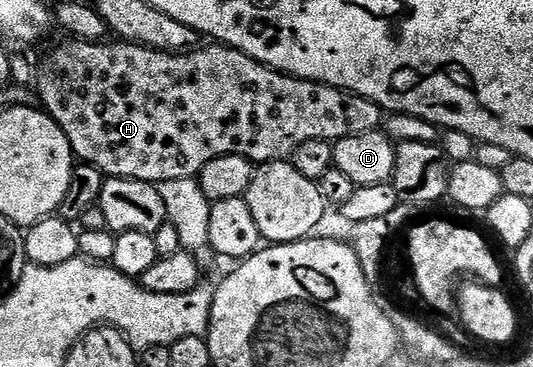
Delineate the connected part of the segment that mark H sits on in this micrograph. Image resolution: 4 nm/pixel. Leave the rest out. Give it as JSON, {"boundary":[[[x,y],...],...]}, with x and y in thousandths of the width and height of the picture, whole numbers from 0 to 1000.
{"boundary":[[[129,106],[128,120],[113,120],[83,166],[71,174],[66,248],[71,253],[73,281],[81,302],[96,316],[107,343],[124,365],[135,401],[135,422],[144,439],[174,447],[197,482],[227,480],[251,485],[266,496],[281,496],[295,507],[313,504],[319,490],[349,485],[351,490],[373,482],[379,452],[386,441],[402,441],[402,431],[418,425],[460,425],[475,450],[486,452],[508,436],[540,436],[567,387],[583,381],[632,384],[664,365],[687,365],[707,357],[717,338],[717,297],[702,278],[660,251],[647,251],[644,240],[629,240],[617,229],[598,229],[587,218],[568,218],[557,207],[544,207],[538,196],[523,196],[518,185],[503,185],[488,174],[462,144],[445,131],[430,131],[426,120],[390,114],[366,136],[343,142],[300,142],[295,131],[276,131],[265,120],[236,120],[231,114],[182,114],[176,109]]]}

